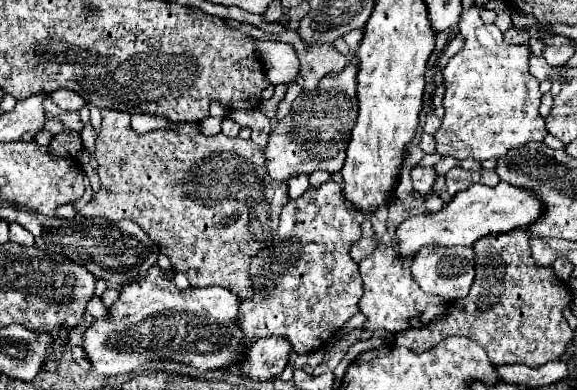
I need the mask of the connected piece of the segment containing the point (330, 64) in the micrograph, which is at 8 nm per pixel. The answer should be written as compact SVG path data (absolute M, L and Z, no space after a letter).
M234 19L223 20L230 27L241 31L247 36L291 43L295 47L301 65L299 73L295 77L295 83L301 85L303 89L315 87L323 75L341 71L353 59L353 55L341 55L333 45L331 47L311 47L311 49L307 49L307 45L301 41L296 31L285 30L277 35L268 35L250 24L239 23Z

